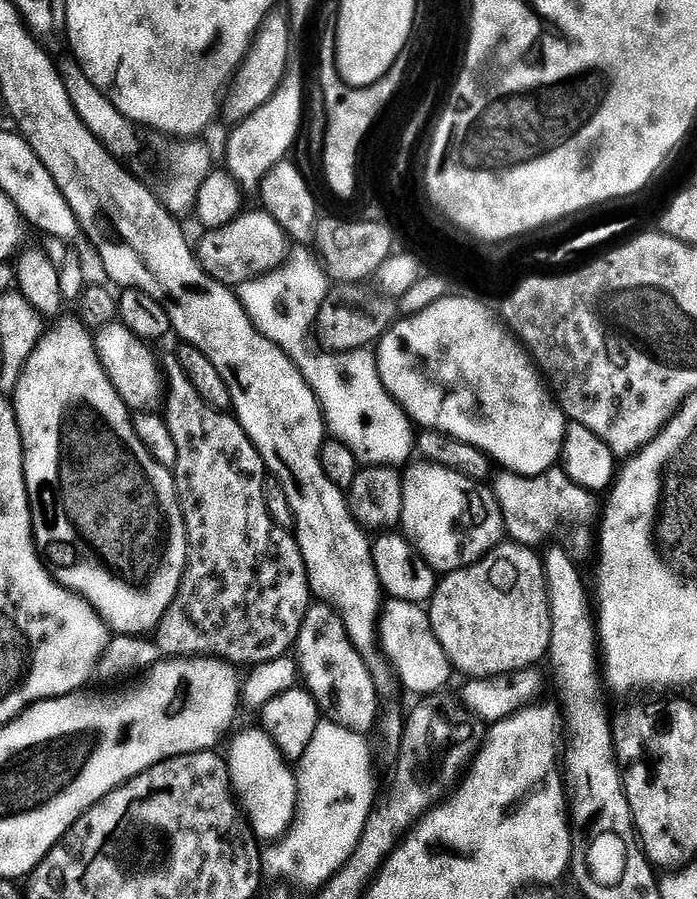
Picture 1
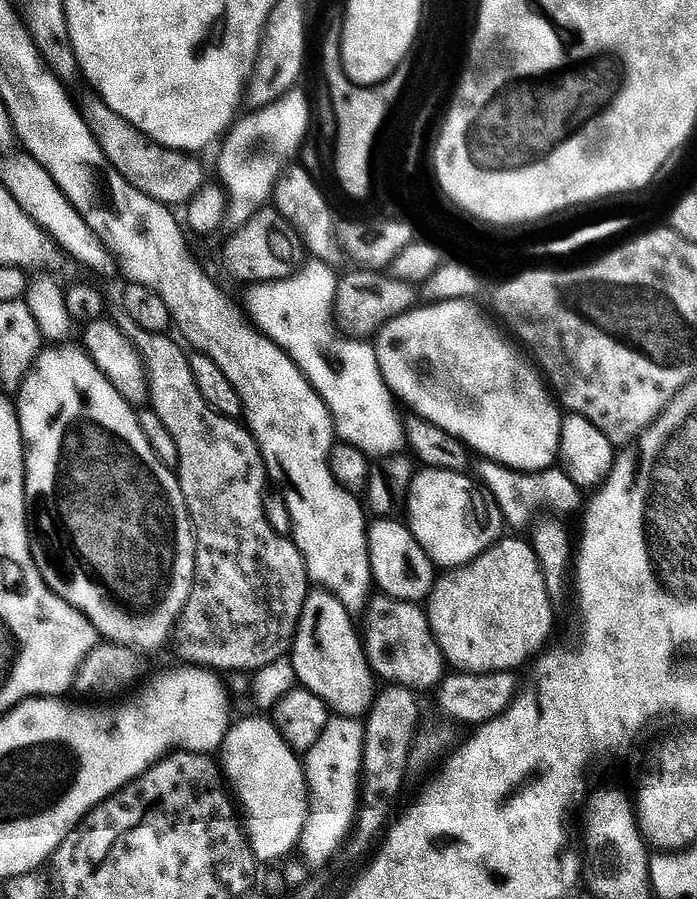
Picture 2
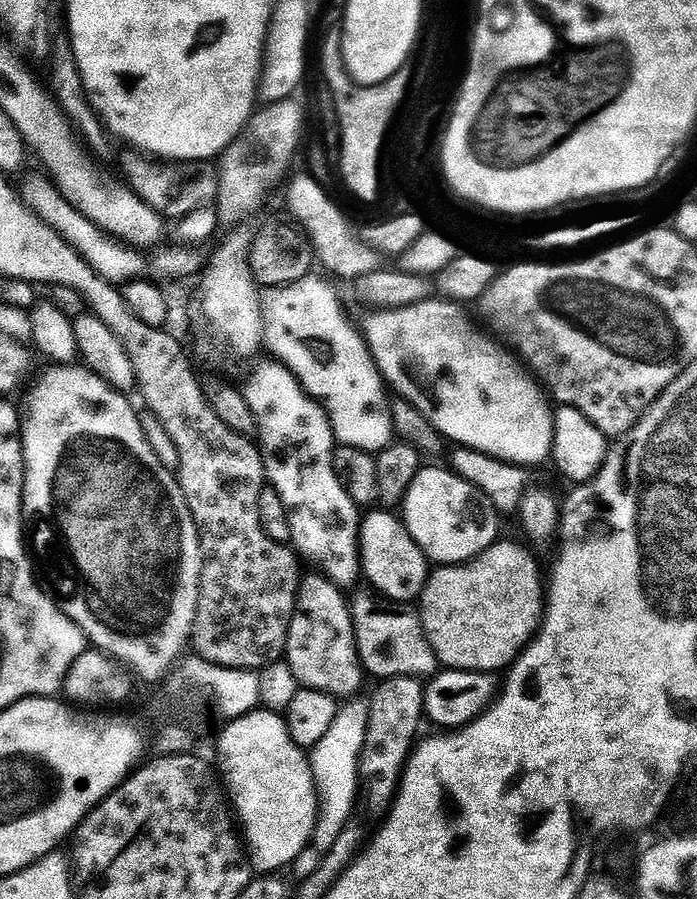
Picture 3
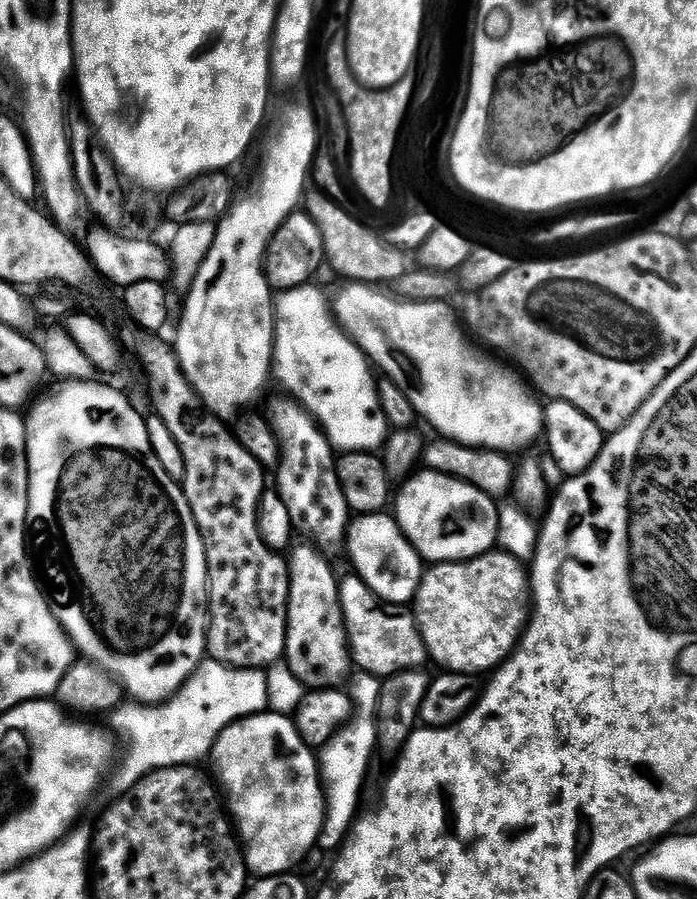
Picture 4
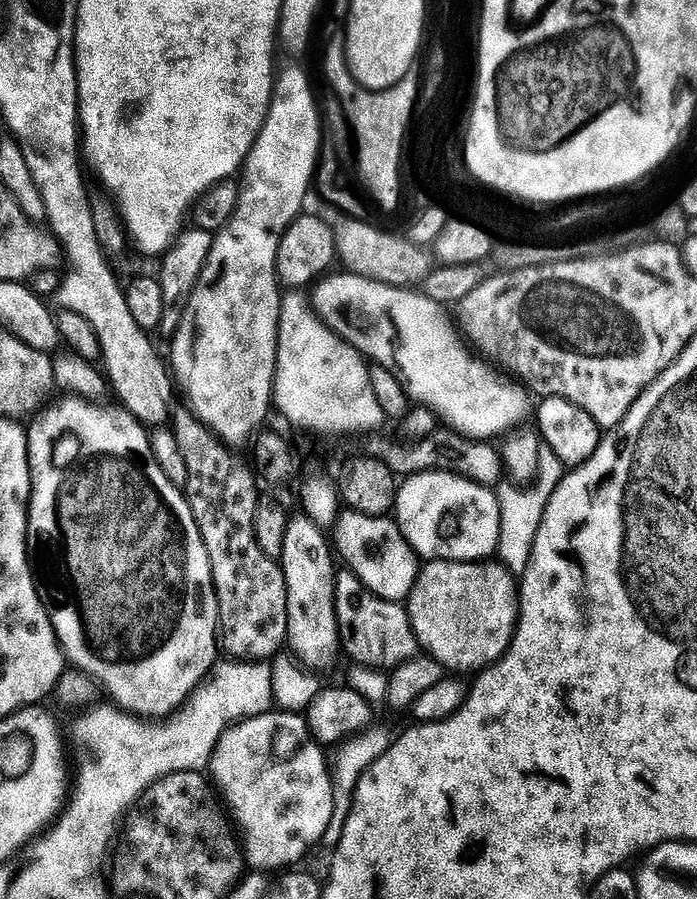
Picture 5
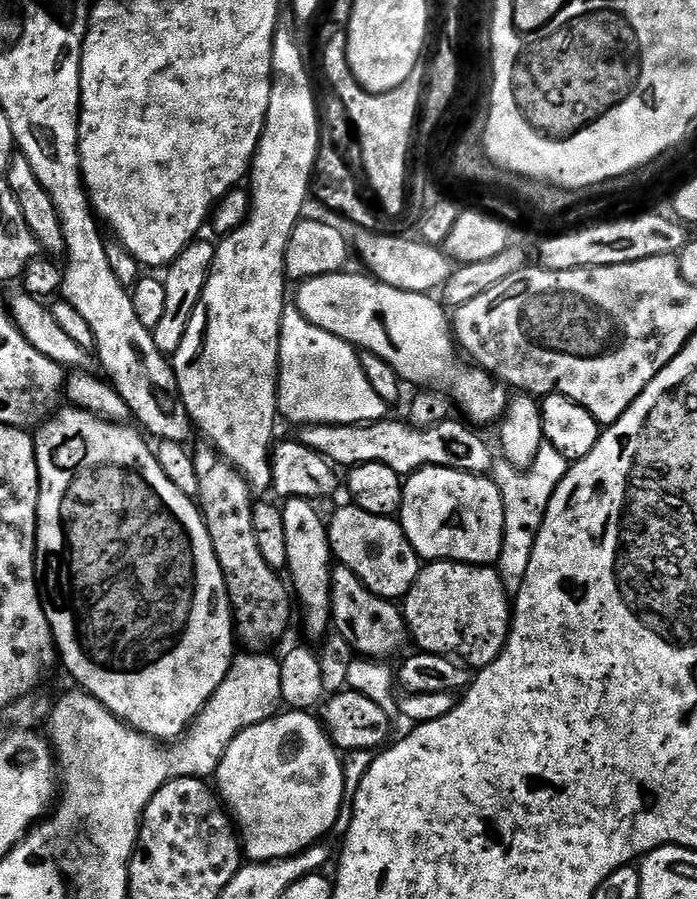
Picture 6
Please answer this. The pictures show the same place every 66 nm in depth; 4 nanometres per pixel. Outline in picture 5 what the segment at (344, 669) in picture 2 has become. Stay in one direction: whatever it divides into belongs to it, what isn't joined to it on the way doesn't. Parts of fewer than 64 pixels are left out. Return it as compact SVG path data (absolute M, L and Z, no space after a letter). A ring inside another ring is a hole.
M288 544L288 571L284 573L288 587L288 638L287 647L291 655L309 673L328 672L342 656L340 623L336 617L336 578L338 568L332 565L334 552L330 544Z

